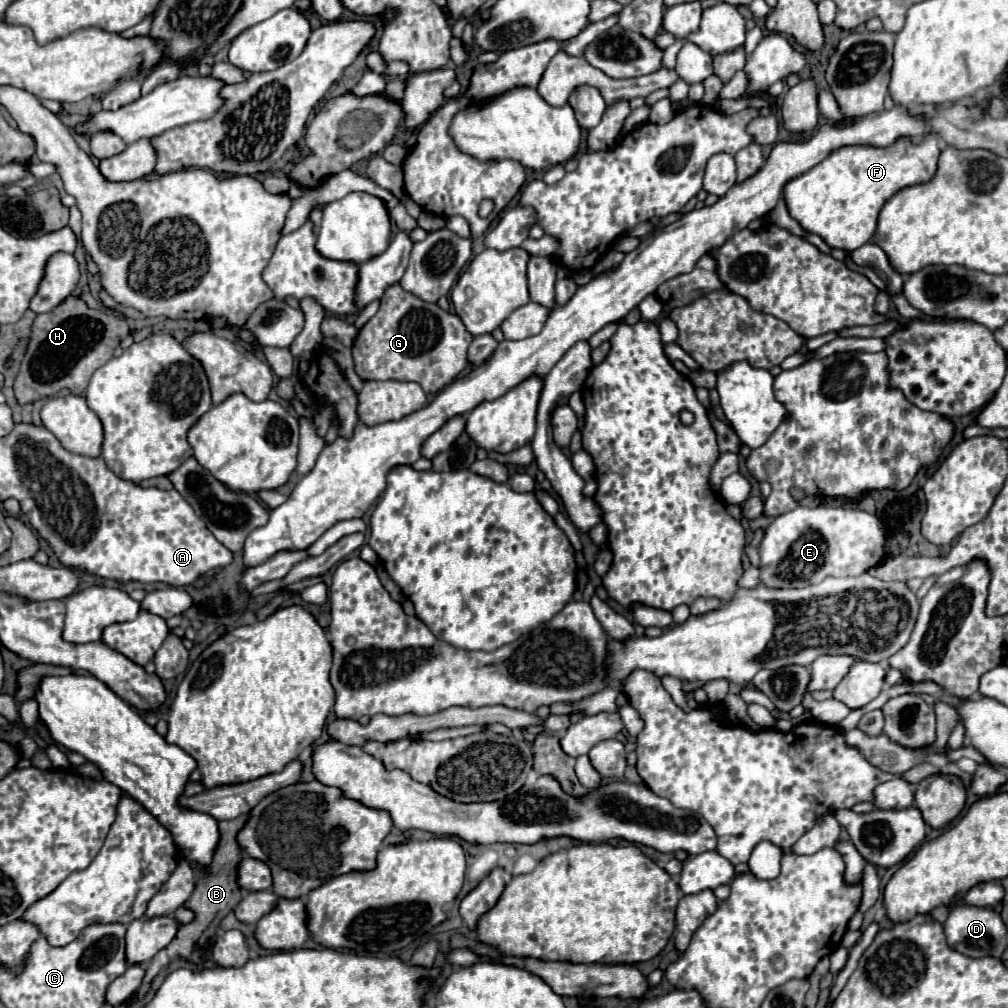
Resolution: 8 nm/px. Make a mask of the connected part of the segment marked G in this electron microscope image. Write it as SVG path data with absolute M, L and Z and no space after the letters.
M396 283L386 289L378 313L358 331L352 355L356 373L364 381L414 381L420 383L428 395L436 395L470 365L468 347L472 339L458 315L440 309L436 303L418 299Z

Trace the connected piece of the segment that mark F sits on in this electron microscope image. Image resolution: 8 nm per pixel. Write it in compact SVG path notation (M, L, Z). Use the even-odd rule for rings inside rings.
M934 133L926 135L920 145L900 139L888 149L866 145L840 147L816 167L786 183L782 191L786 209L804 231L820 235L830 247L858 249L874 237L878 213L896 191L934 177L938 155L940 143Z

